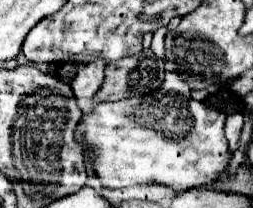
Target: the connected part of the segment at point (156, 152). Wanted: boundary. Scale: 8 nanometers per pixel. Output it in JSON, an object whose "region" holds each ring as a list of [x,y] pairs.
{"region":[[[161,27],[155,33],[150,48],[154,54],[164,61],[165,78],[159,88],[159,92],[143,98],[131,98],[131,100],[121,100],[121,102],[101,102],[93,108],[93,112],[85,114],[79,128],[77,128],[77,138],[83,140],[85,146],[91,146],[89,160],[91,166],[101,180],[105,188],[123,188],[123,186],[137,186],[137,184],[163,184],[173,188],[175,192],[191,190],[191,188],[201,188],[209,186],[225,172],[229,164],[229,148],[227,148],[227,138],[223,132],[225,126],[225,112],[215,110],[203,102],[197,102],[190,96],[190,88],[187,82],[179,75],[179,70],[175,68],[173,62],[165,59],[165,36],[167,28]]]}

